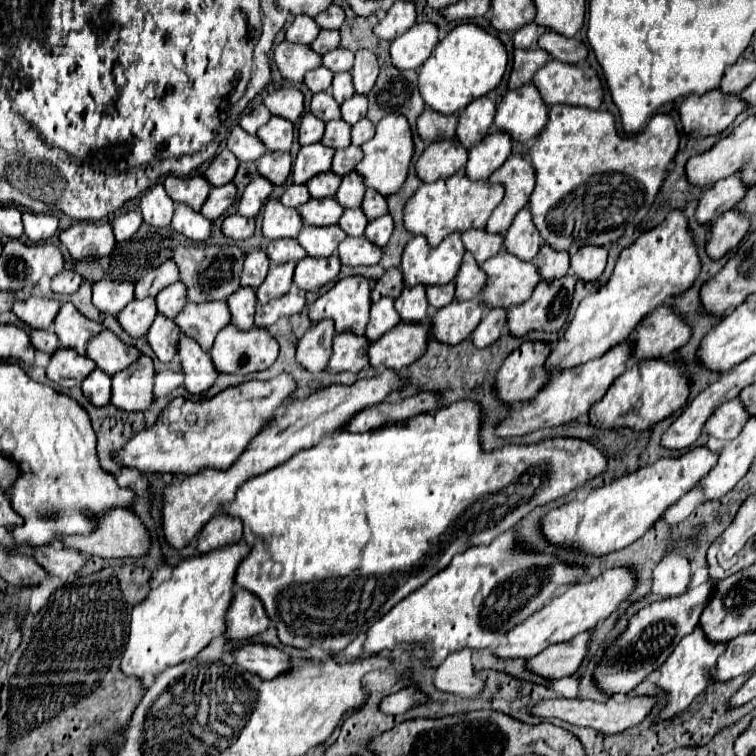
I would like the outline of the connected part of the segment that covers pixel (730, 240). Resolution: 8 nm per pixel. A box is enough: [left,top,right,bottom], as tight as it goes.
[707,209,751,259]

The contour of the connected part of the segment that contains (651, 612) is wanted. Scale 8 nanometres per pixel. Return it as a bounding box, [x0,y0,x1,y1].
[595,579,715,695]

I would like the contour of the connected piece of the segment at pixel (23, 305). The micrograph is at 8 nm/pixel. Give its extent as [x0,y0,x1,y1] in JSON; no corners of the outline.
[13,297,61,329]

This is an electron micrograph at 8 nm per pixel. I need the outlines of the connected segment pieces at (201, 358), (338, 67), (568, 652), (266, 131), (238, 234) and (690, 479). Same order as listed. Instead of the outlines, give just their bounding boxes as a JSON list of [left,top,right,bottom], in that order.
[[179,337,221,393],[323,47,355,73],[527,629,593,679],[257,117,293,151],[223,213,255,239],[541,445,719,555]]

